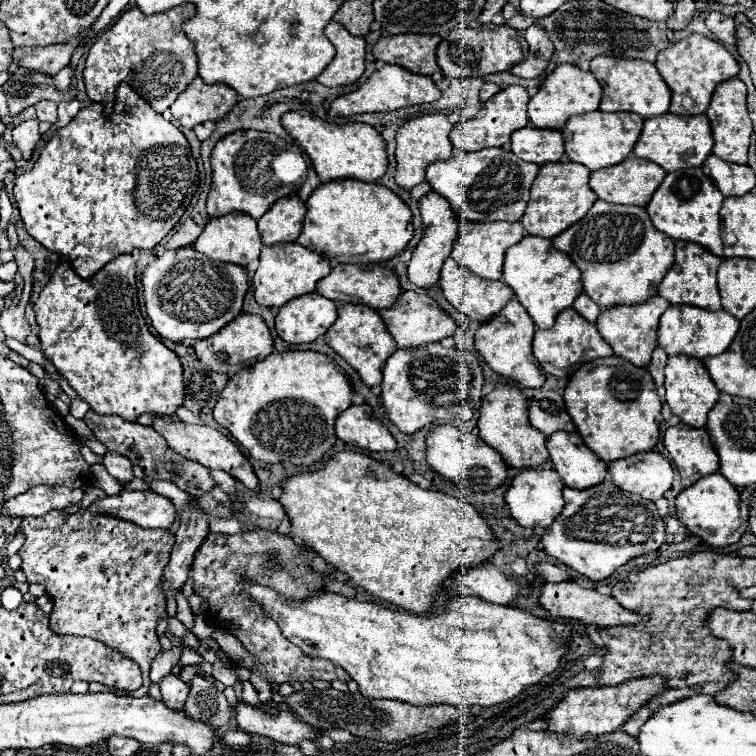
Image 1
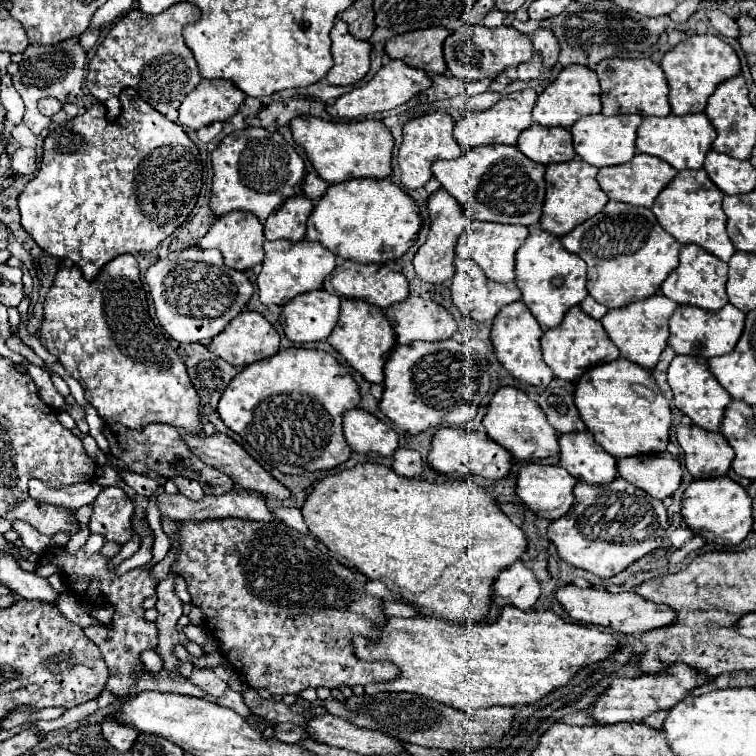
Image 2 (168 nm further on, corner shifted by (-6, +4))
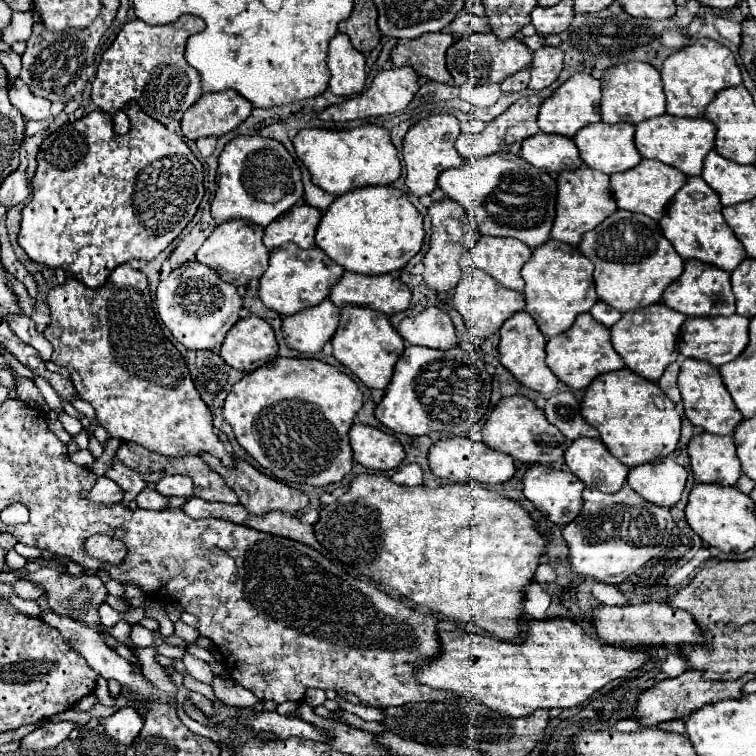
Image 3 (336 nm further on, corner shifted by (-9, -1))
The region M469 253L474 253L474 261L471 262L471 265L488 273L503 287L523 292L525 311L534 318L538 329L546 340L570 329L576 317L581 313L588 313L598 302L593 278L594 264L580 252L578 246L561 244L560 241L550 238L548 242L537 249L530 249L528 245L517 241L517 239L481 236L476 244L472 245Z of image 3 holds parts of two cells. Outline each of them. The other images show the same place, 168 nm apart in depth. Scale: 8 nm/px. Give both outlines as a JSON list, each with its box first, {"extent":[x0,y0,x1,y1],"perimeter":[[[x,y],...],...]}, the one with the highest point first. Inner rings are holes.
[{"extent":[469,236,533,292],"perimeter":[[[481,236],[469,253],[474,253],[471,265],[488,273],[503,287],[523,292],[521,269],[533,253],[528,245],[513,238]]]},{"extent":[521,238,598,340],"perimeter":[[[550,238],[544,245],[533,249],[532,256],[524,264],[524,268],[521,269],[521,274],[525,281],[525,287],[523,289],[525,311],[534,318],[538,329],[540,329],[546,340],[570,329],[576,317],[581,313],[588,313],[593,305],[598,302],[593,271],[594,264],[580,252],[578,246],[574,247],[572,245],[561,244],[560,241]]]}]

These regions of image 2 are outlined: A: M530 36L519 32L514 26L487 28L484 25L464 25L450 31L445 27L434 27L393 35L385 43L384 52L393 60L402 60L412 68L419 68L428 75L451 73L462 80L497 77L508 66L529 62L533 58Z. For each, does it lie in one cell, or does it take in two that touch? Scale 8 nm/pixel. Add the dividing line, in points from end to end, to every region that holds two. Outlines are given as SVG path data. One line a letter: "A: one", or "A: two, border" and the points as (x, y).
A: two, border (450, 33), (442, 46), (443, 58), (448, 72)

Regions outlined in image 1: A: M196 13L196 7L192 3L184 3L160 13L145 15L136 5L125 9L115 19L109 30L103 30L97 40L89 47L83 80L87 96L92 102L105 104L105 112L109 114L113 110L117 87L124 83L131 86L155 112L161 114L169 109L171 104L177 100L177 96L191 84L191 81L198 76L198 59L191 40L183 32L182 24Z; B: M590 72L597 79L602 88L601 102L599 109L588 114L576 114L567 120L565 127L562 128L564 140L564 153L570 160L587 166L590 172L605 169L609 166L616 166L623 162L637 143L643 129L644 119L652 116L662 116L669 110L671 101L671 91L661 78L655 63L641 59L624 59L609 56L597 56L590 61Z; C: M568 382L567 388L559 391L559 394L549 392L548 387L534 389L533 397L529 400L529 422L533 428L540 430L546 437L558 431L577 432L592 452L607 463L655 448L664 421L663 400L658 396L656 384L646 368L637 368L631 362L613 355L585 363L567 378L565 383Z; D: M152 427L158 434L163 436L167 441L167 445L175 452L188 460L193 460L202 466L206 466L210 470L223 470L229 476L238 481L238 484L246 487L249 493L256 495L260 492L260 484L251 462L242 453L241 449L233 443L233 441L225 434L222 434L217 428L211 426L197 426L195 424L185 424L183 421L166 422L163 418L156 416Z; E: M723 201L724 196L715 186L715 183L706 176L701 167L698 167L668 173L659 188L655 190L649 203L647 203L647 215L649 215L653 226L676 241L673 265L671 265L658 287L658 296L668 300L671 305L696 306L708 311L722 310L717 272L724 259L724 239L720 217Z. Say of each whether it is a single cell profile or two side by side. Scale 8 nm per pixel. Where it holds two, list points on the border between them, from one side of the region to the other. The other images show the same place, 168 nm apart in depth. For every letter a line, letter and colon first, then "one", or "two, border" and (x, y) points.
A: one
B: two, border (598, 110), (601, 109), (607, 112), (629, 111), (638, 114), (643, 119)
C: two, border (562, 391), (566, 411), (574, 423), (576, 431)
D: one
E: two, border (676, 241), (683, 240), (698, 243), (715, 256), (719, 255), (723, 258)

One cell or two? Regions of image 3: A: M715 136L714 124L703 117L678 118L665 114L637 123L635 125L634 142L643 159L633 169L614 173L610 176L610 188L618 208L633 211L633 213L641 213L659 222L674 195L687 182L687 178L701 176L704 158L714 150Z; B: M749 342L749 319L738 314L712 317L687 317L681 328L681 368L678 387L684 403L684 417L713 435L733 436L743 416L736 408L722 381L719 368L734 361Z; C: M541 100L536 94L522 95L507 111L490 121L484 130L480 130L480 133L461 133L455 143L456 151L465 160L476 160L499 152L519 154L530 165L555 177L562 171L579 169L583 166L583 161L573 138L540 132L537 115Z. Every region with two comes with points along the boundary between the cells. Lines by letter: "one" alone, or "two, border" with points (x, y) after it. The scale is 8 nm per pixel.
A: two, border (643, 158), (661, 160), (671, 164), (687, 177)
B: two, border (682, 358), (702, 358), (718, 368)
C: two, border (539, 132), (528, 136), (521, 143), (519, 153)

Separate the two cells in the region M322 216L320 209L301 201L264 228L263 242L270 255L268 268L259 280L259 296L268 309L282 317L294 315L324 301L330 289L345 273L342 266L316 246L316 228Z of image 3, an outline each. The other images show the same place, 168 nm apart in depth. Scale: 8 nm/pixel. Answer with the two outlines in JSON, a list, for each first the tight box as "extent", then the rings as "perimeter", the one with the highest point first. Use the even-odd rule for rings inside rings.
[{"extent":[264,201,322,251],"perimeter":[[[304,201],[299,202],[264,228],[265,247],[270,251],[289,243],[296,244],[301,249],[315,247],[316,228],[322,216],[320,209],[311,207]]]},{"extent":[259,244,345,317],"perimeter":[[[296,244],[281,245],[270,251],[269,265],[259,280],[259,296],[268,309],[282,317],[309,309],[328,298],[330,289],[343,277],[345,269],[315,246],[301,249]]]}]

